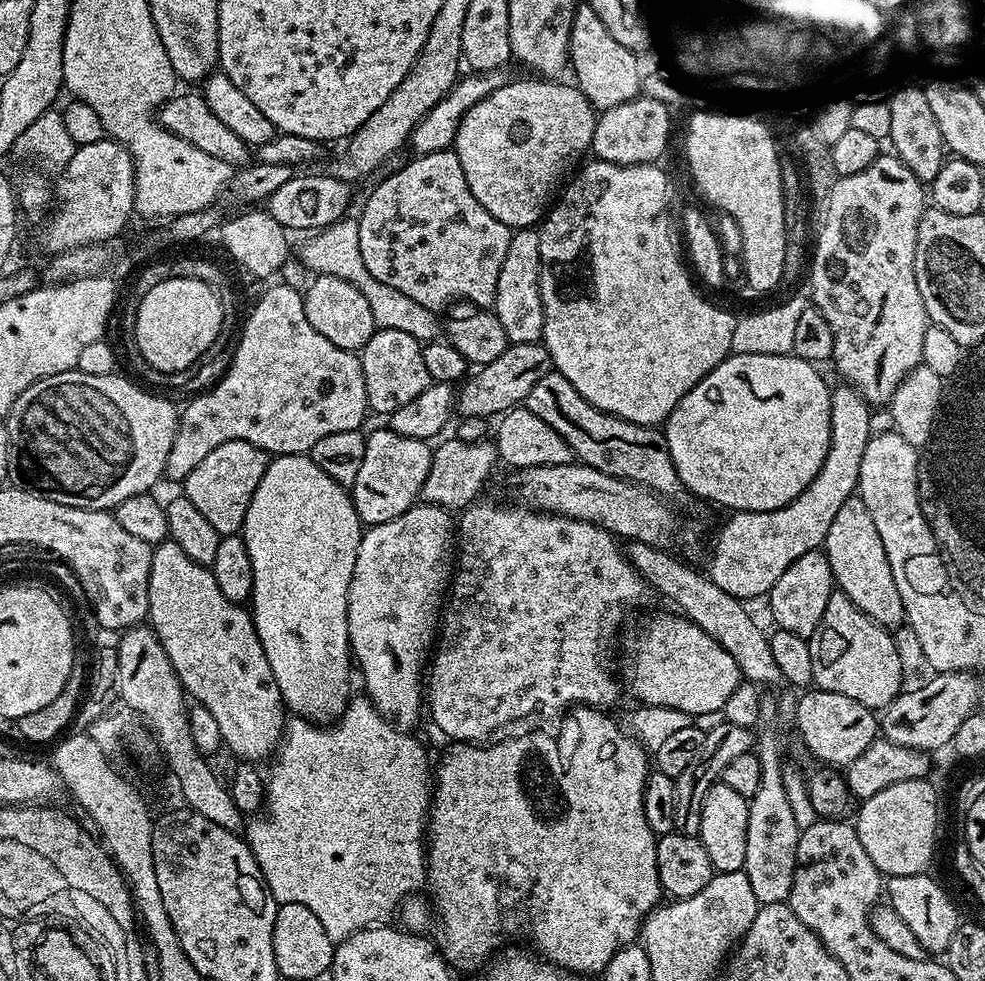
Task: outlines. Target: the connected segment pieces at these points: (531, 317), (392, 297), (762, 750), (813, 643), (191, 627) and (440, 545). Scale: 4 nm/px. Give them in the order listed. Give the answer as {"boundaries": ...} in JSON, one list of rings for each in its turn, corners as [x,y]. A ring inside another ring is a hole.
{"boundaries":[[[[535,227],[517,228],[510,238],[502,271],[498,274],[498,290],[494,305],[495,316],[505,330],[509,344],[539,344],[544,338],[544,311],[540,297],[540,233]]],[[[343,218],[334,221],[328,228],[322,228],[315,234],[309,235],[308,241],[300,248],[298,260],[312,274],[321,276],[333,276],[350,282],[366,298],[370,306],[370,314],[374,316],[377,328],[386,330],[403,330],[410,334],[410,338],[421,342],[431,342],[441,335],[441,323],[436,322],[437,313],[430,308],[418,306],[414,298],[406,298],[402,290],[394,290],[392,286],[386,286],[378,282],[366,270],[366,262],[362,262],[362,250],[358,250],[358,223],[355,219]]],[[[774,712],[765,715],[764,723],[761,725],[754,742],[754,751],[761,767],[761,785],[758,791],[749,799],[747,816],[747,842],[746,842],[746,862],[743,871],[750,879],[750,884],[754,891],[759,905],[785,903],[788,899],[790,886],[793,885],[793,874],[796,869],[797,844],[800,837],[800,829],[791,813],[790,802],[787,801],[784,782],[784,762],[780,752],[780,732],[784,724],[789,723],[789,715],[782,712]]],[[[833,590],[830,602],[826,602],[826,614],[822,614],[822,622],[818,622],[818,630],[808,640],[810,646],[810,659],[814,661],[814,674],[812,675],[815,687],[821,692],[846,694],[846,698],[854,698],[854,702],[862,702],[862,706],[873,710],[883,710],[900,695],[904,680],[904,664],[900,661],[900,652],[892,641],[893,633],[882,628],[870,619],[846,594]]],[[[170,538],[152,549],[147,623],[156,633],[158,642],[162,642],[162,650],[166,650],[166,658],[170,658],[170,666],[174,666],[185,693],[214,714],[224,739],[223,747],[229,748],[240,762],[257,762],[263,756],[271,757],[280,743],[286,709],[278,682],[274,682],[274,670],[270,670],[270,662],[266,662],[266,650],[262,650],[252,613],[243,603],[230,601],[222,594],[211,567],[194,562],[194,558],[186,558],[186,550]]],[[[420,502],[390,522],[371,525],[360,537],[354,578],[350,578],[348,587],[348,637],[359,679],[364,679],[363,691],[373,708],[397,728],[415,729],[420,720],[426,665],[438,636],[446,589],[453,575],[454,516],[449,509]]]]}

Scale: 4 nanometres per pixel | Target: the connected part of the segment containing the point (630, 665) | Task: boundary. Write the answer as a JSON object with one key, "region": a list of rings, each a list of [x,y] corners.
{"region":[[[660,612],[652,616],[636,632],[636,638],[629,642],[628,653],[624,656],[624,680],[626,692],[634,699],[640,700],[644,706],[666,706],[674,710],[682,710],[694,718],[708,716],[711,712],[719,713],[726,706],[726,698],[734,694],[734,690],[742,682],[738,662],[699,628],[694,621],[683,614],[671,616],[668,612]]]}

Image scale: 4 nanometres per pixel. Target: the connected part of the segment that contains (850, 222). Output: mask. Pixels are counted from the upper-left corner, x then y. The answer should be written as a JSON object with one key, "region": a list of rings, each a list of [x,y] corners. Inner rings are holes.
{"region":[[[894,154],[877,155],[871,167],[859,172],[854,176],[842,176],[836,181],[826,199],[828,213],[824,216],[824,225],[820,228],[820,237],[815,237],[814,251],[810,256],[810,276],[812,272],[812,294],[810,300],[814,307],[826,318],[830,330],[834,334],[833,352],[831,363],[836,363],[840,376],[845,385],[854,388],[856,393],[869,405],[884,406],[891,401],[892,397],[900,390],[901,384],[912,375],[915,368],[922,364],[922,341],[926,339],[926,330],[930,326],[926,306],[922,302],[922,294],[918,294],[918,282],[914,274],[914,254],[918,242],[918,224],[926,211],[926,188],[925,185],[900,161]]]}

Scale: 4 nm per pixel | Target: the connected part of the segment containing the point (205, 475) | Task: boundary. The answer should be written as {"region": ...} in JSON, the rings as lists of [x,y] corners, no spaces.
{"region":[[[222,442],[218,450],[214,450],[203,462],[198,462],[194,470],[182,481],[182,494],[223,536],[235,536],[244,527],[246,510],[250,506],[250,498],[254,498],[254,490],[258,490],[258,482],[268,469],[269,453],[263,452],[250,442]]]}

